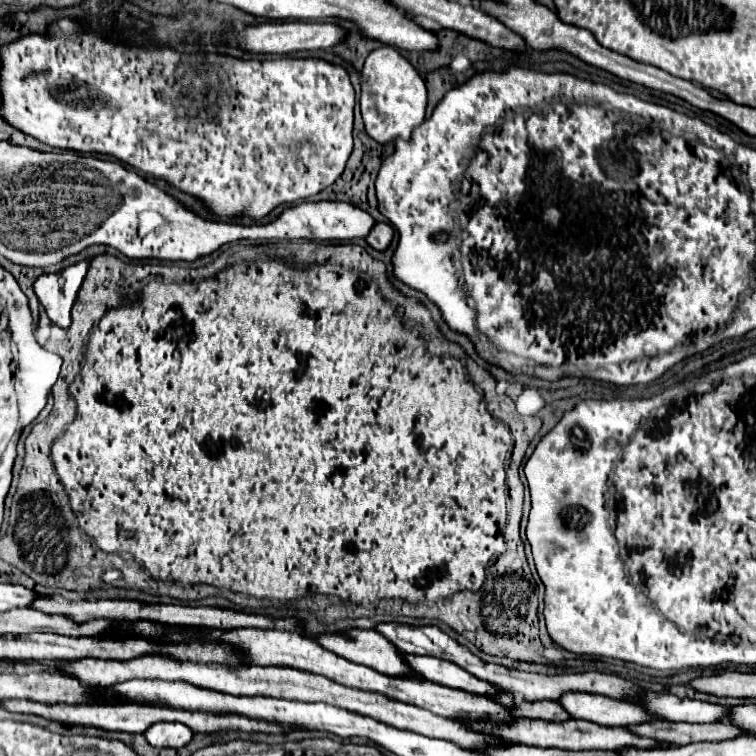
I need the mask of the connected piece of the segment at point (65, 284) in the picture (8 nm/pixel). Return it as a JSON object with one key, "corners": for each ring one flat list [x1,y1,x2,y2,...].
{"corners":[[89,260,67,266,55,274,43,274,35,280,35,294,53,324,67,328,71,324,71,306,87,274]]}

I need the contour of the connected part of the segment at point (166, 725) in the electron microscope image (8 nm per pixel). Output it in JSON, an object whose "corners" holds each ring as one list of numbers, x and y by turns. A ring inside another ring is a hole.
{"corners":[[159,722,153,724,147,732,145,732,147,740,151,746,159,746,159,748,183,748,185,744,191,742,193,738,193,730,179,724,179,722]]}

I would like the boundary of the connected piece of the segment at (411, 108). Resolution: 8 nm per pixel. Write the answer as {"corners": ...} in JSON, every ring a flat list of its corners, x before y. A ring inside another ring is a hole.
{"corners":[[381,46,373,50,361,70,361,116,365,122,365,132,379,144,395,142,397,138,411,140,413,128,425,120,427,90,423,78,415,68,393,48]]}

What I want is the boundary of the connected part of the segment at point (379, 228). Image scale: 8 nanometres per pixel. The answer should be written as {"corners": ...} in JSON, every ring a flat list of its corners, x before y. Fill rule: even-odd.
{"corners":[[377,224,377,226,373,228,373,232,369,232,369,236,367,236,365,240,367,240,367,244,369,244,371,248,383,252,383,250,389,248,389,244,391,244,391,240,393,240,393,228,391,228,389,224]]}

